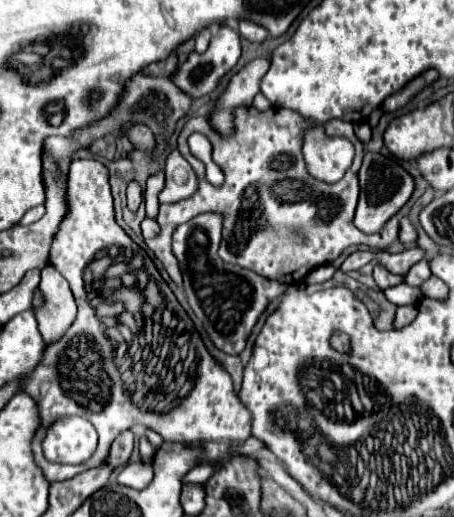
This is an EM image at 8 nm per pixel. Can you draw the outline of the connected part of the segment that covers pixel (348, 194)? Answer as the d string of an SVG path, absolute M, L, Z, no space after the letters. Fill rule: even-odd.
M254 106L236 108L234 132L230 136L220 136L218 132L214 132L208 116L194 116L184 124L178 136L178 150L198 174L200 188L194 196L182 202L160 206L156 222L160 224L162 232L158 232L156 238L146 240L148 248L156 254L156 258L162 262L162 266L178 286L180 268L170 248L172 232L178 224L184 224L204 212L216 212L224 218L220 242L220 258L224 262L238 264L246 270L284 284L298 284L300 280L306 280L306 276L314 268L334 262L348 246L368 244L372 248L388 248L392 244L374 242L374 234L360 232L352 222L358 200L356 174L364 156L362 142L356 138L352 124L344 120L326 122L326 136L348 138L356 148L352 168L336 184L318 182L306 172L302 158L302 132L306 124L308 122L292 110L270 108L266 112L260 112ZM194 132L202 132L212 142L212 158L226 176L220 188L206 182L204 164L188 150L188 136ZM268 236L284 236L286 240L296 242L266 242Z

